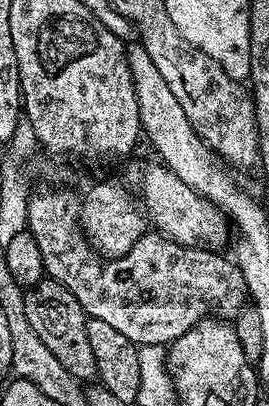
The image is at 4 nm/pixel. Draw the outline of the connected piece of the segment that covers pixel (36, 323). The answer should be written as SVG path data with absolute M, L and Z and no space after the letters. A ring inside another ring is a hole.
M44 277L35 287L24 294L25 317L29 317L29 325L33 325L33 333L45 341L49 353L69 369L74 379L91 381L97 376L97 361L93 361L93 349L89 349L89 333L87 321L89 316L81 309L77 297L65 289L63 283L56 279ZM91 379L91 380L87 380Z

